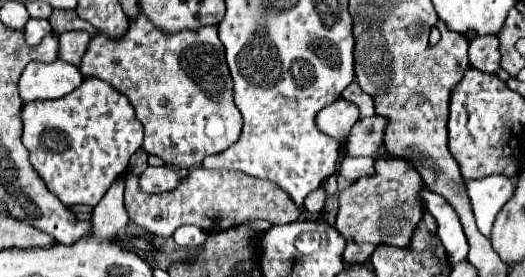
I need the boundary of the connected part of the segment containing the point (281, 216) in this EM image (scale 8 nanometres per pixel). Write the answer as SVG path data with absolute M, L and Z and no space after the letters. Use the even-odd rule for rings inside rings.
M202 166L194 168L192 174L176 190L166 192L166 194L144 194L139 188L139 177L128 173L125 177L124 208L128 212L130 222L134 222L148 234L164 236L164 238L172 236L174 230L184 224L204 228L204 232L208 232L208 230L220 232L220 230L228 230L228 228L246 224L250 220L268 220L270 224L288 224L288 222L298 220L302 214L300 208L294 208L294 202L290 200L290 196L286 196L286 192L282 192L282 188L278 188L278 184L270 184L270 180L258 180L258 178L246 176L244 172L238 172L238 170L208 170Z

